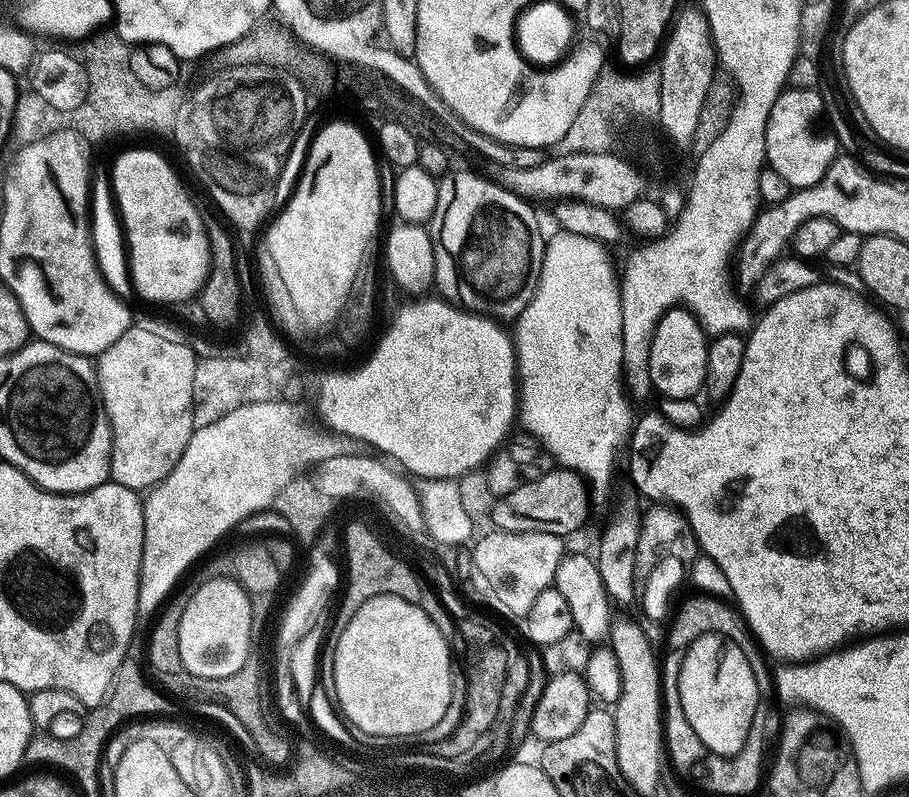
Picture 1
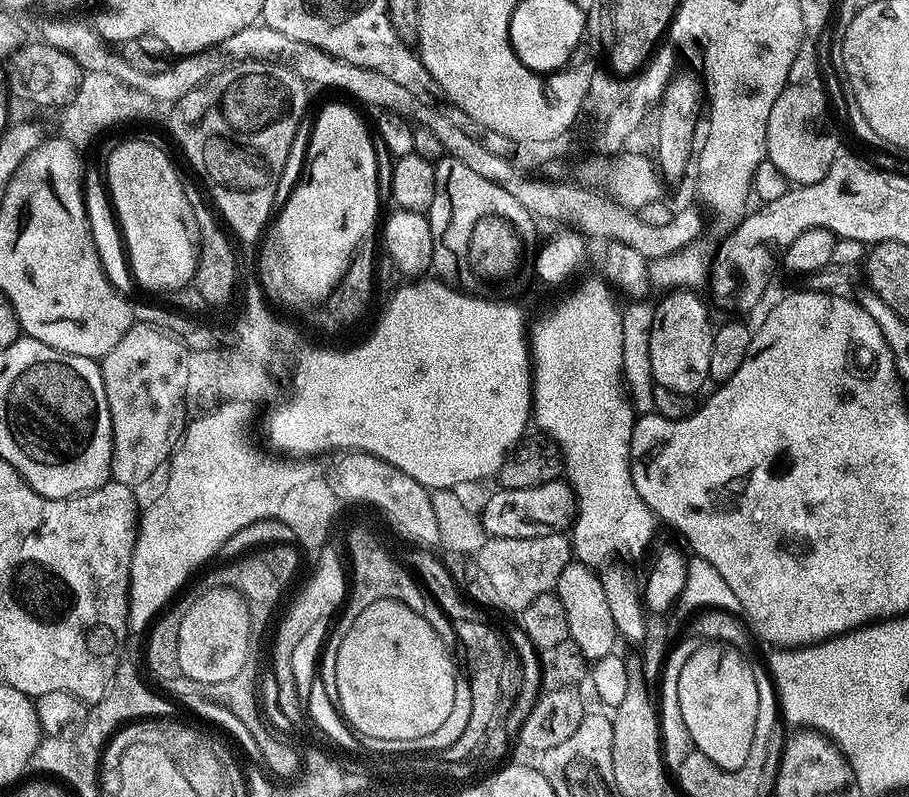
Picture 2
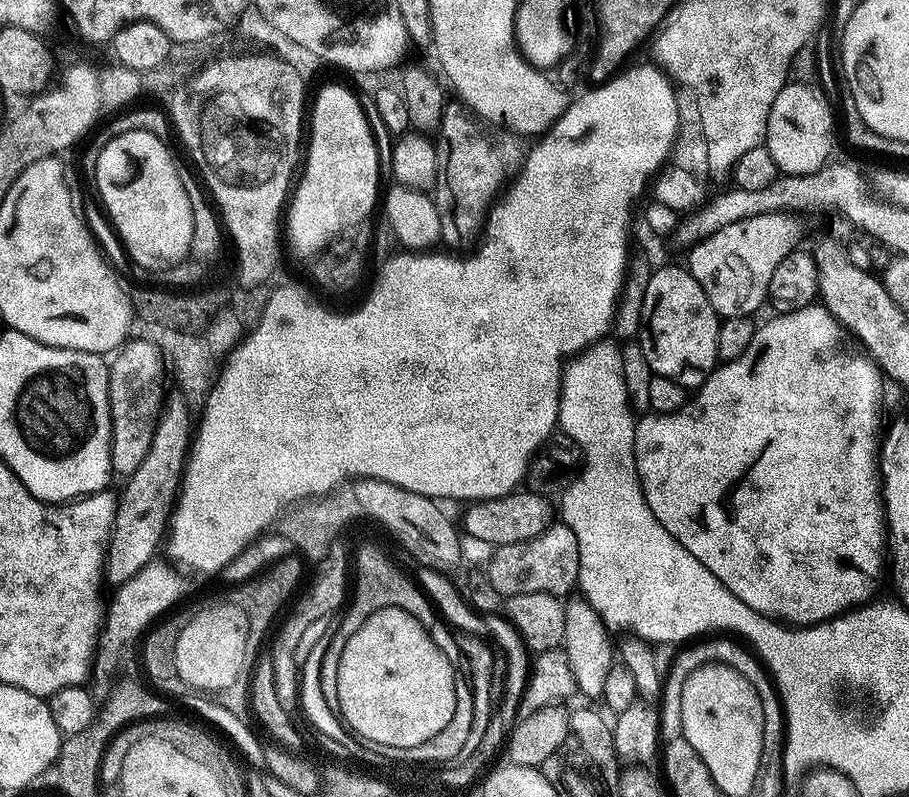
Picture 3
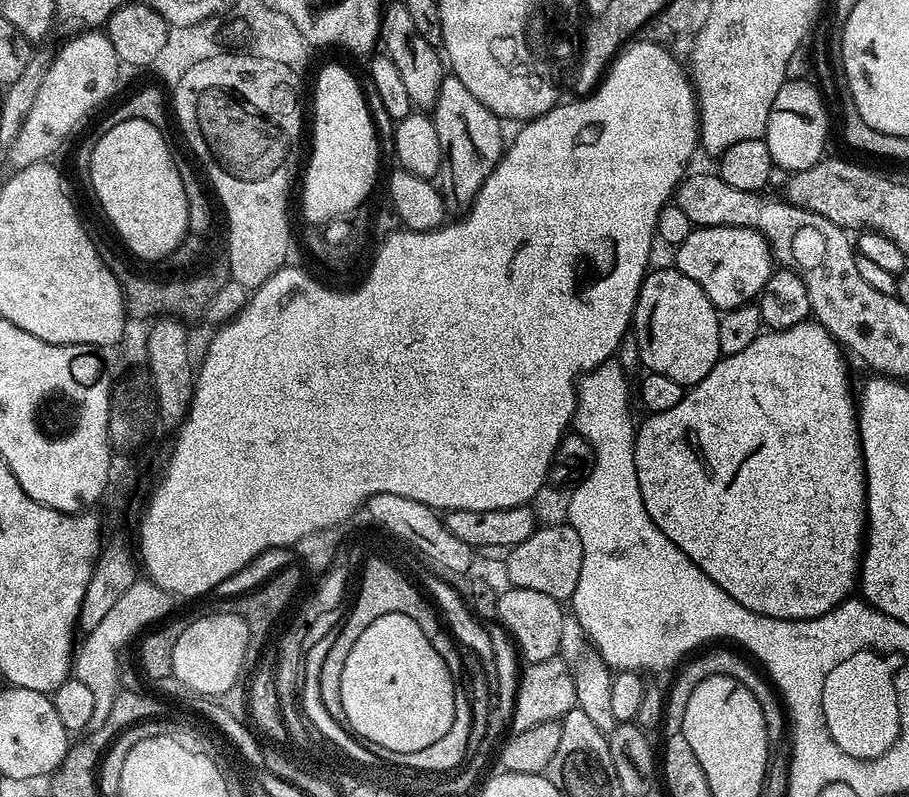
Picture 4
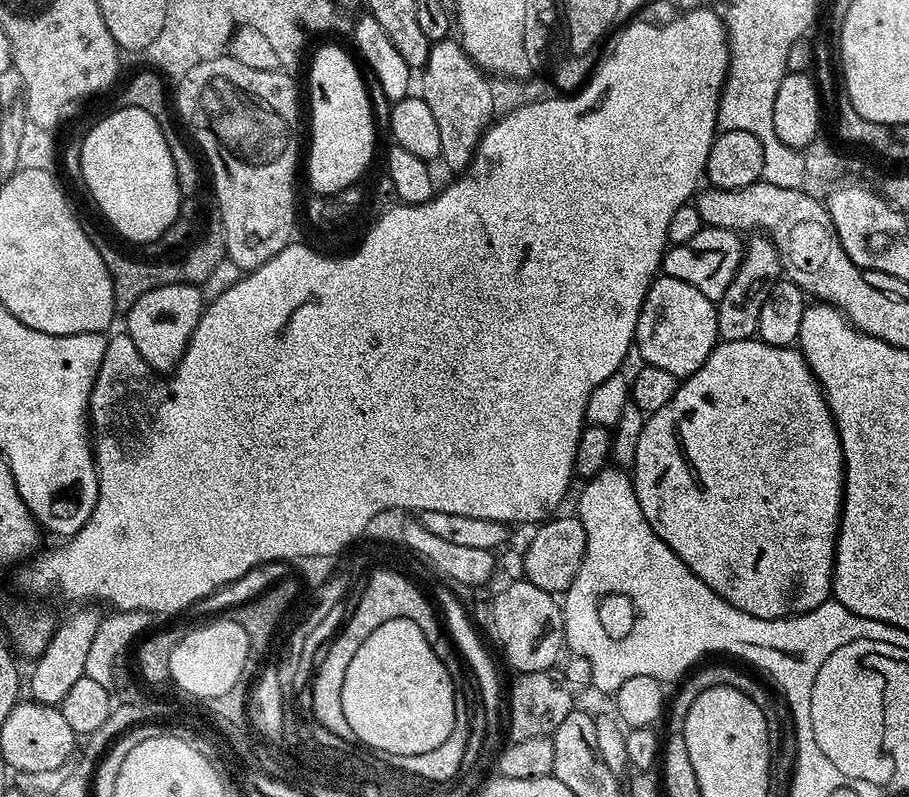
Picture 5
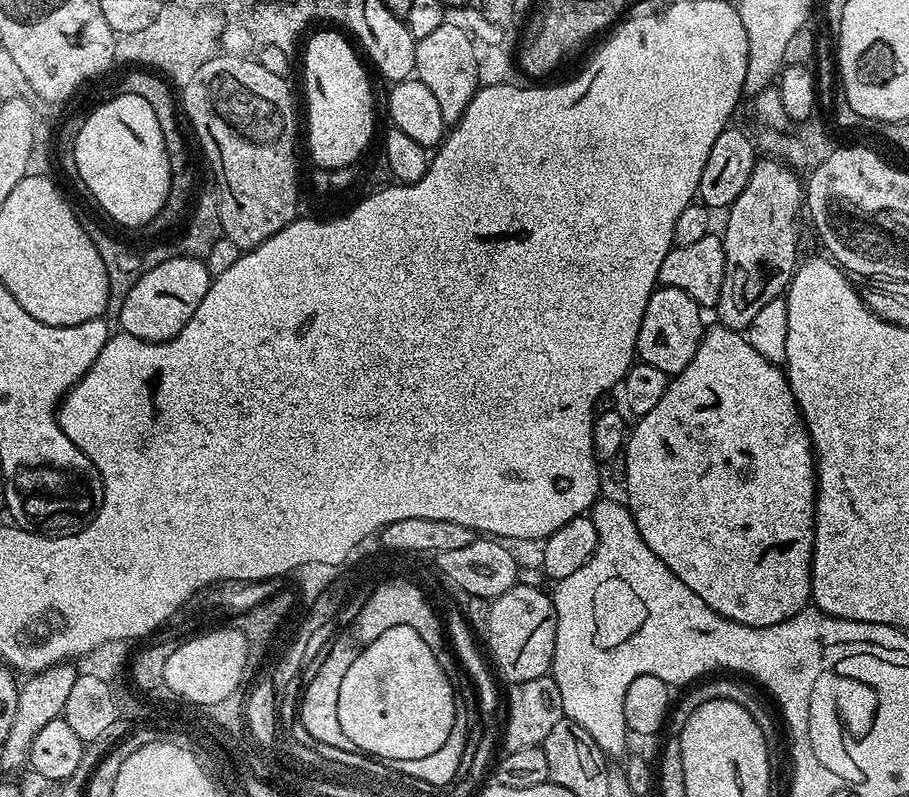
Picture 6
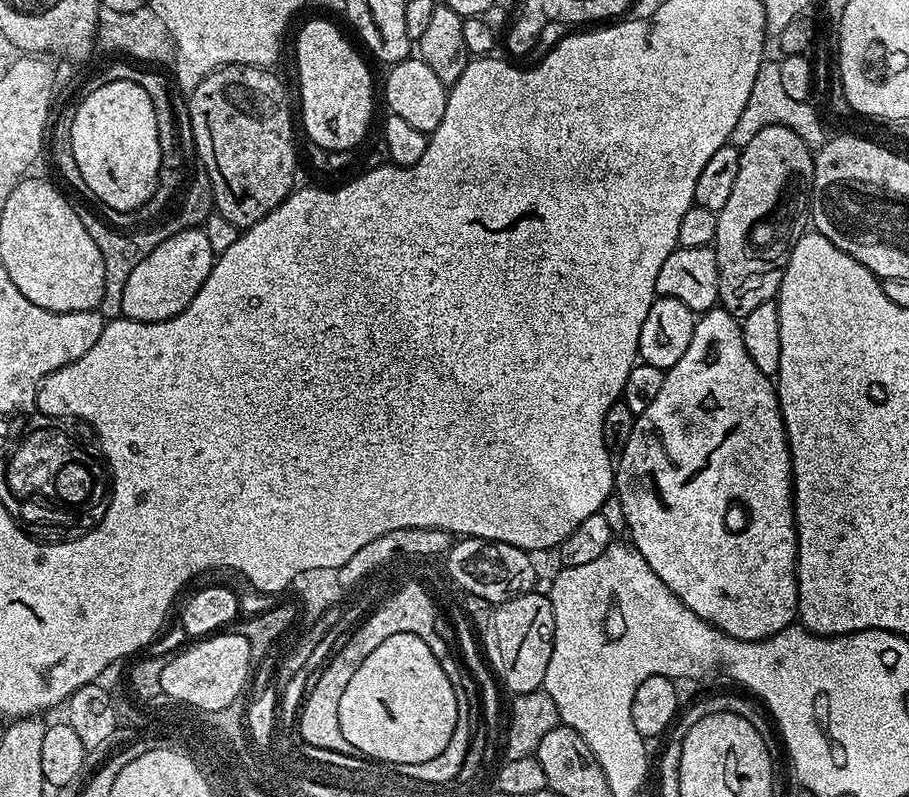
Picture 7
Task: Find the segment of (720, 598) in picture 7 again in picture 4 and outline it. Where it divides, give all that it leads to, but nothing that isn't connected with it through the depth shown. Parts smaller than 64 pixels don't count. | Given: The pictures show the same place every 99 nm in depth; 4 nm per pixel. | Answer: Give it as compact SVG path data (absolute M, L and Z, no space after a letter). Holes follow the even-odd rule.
M805 322L798 326L790 326L786 330L761 331L760 336L754 338L754 342L750 342L750 346L746 346L746 350L738 350L738 354L730 354L729 356L721 355L720 361L712 367L710 374L706 374L706 378L702 378L702 382L691 385L685 391L682 402L678 402L678 406L672 407L671 410L651 413L647 417L648 421L644 425L641 423L636 430L634 462L638 470L638 486L642 490L642 502L646 506L646 514L650 514L650 518L658 526L658 530L662 530L662 534L666 534L666 538L670 538L670 542L674 542L678 546L678 550L682 550L682 554L689 556L694 562L694 566L701 568L715 584L720 584L722 590L726 590L726 594L730 594L730 598L742 602L742 606L746 606L746 610L754 610L758 614L766 614L770 618L778 618L779 620L809 620L810 618L818 618L822 614L829 612L831 608L836 608L839 604L849 599L858 584L860 557L866 539L864 455L860 449L860 427L856 425L858 404L854 399L854 384L852 388L851 382L848 381L848 364L844 361L843 355L845 356L845 353L842 351L841 345L837 344L835 338L821 324L815 322Z

